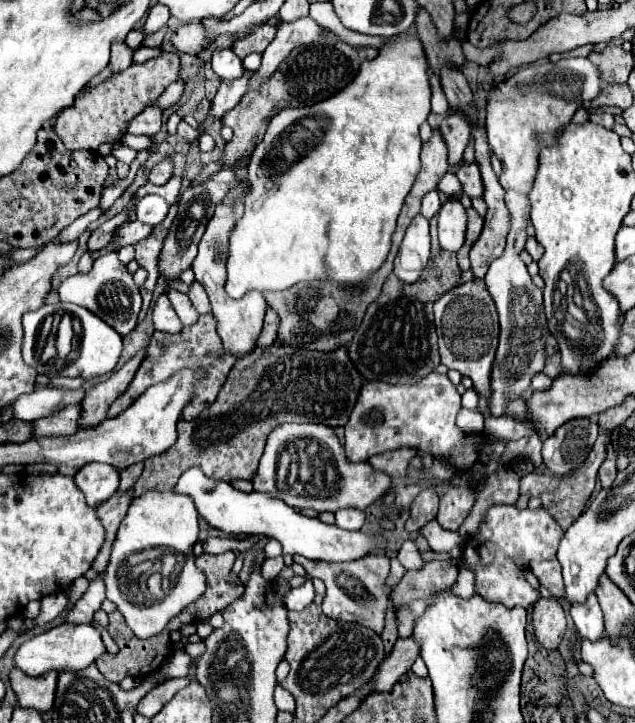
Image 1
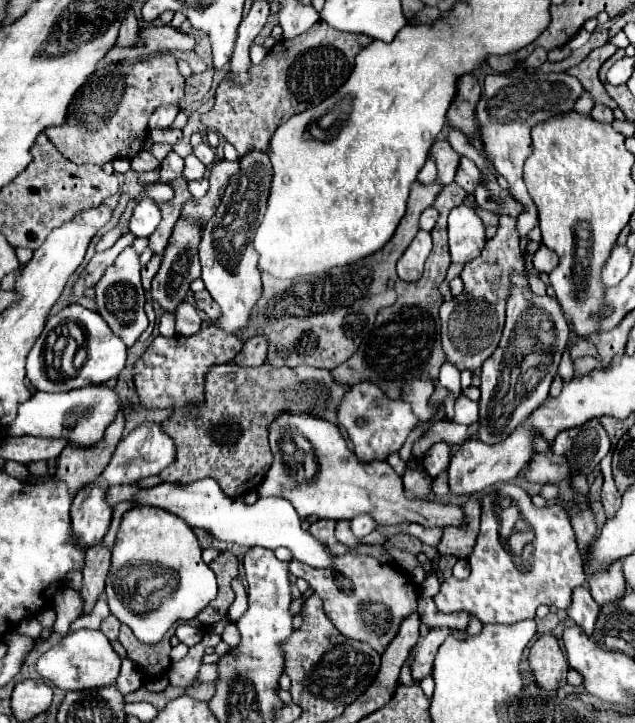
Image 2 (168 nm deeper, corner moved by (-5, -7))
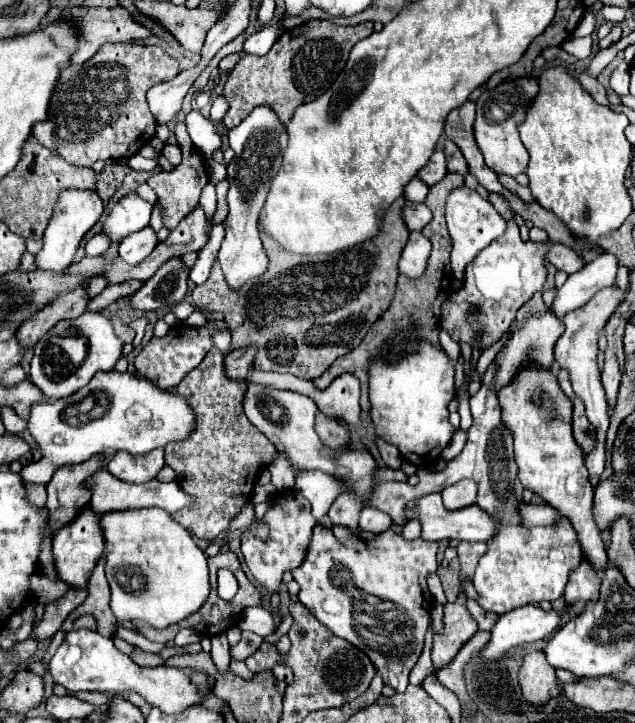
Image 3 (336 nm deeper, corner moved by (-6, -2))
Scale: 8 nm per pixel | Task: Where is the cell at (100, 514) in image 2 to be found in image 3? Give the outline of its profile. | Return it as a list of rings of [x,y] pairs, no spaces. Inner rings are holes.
[[[89,508],[83,510],[81,516],[75,518],[69,526],[53,534],[55,572],[57,572],[57,578],[65,582],[69,588],[87,588],[89,576],[101,556],[103,556],[103,534],[99,526],[99,516]]]

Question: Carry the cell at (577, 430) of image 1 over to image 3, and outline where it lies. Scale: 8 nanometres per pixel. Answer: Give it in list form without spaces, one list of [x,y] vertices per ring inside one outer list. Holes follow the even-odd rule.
[[[581,398],[573,400],[573,434],[575,434],[577,444],[583,448],[583,452],[591,452],[595,438],[591,432],[591,424],[585,416],[585,406]]]

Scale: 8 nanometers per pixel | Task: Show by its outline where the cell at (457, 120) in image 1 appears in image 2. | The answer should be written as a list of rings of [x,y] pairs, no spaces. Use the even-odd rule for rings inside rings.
[[[436,141],[432,145],[432,153],[438,165],[438,181],[444,185],[452,183],[460,165],[460,153],[456,153],[448,141]]]

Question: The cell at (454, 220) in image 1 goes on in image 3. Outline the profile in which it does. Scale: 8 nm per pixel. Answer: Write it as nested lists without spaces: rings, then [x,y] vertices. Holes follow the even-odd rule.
[[[459,186],[459,188],[449,192],[447,208],[445,208],[445,218],[447,218],[447,226],[449,226],[449,234],[451,234],[453,244],[450,256],[453,276],[456,279],[462,280],[467,262],[471,258],[475,258],[475,254],[479,250],[483,250],[483,248],[491,244],[491,240],[499,238],[505,232],[507,220],[493,208],[493,204],[489,200],[481,198],[477,194],[477,190],[471,190],[467,186]],[[465,228],[469,228],[469,230],[465,230]],[[455,248],[457,248],[457,254],[455,254]],[[459,252],[463,252],[463,256],[459,256]]]

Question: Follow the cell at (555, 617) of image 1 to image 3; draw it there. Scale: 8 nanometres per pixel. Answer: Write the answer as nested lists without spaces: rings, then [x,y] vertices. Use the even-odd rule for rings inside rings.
[[[535,650],[523,658],[519,668],[519,686],[525,704],[545,706],[551,698],[559,696],[555,670],[547,664],[541,650]]]

